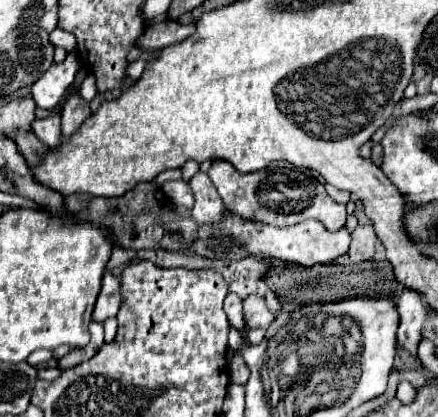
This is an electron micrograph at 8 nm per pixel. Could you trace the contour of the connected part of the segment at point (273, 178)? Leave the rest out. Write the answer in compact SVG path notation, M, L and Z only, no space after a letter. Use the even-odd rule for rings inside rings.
M213 160L209 178L215 184L223 204L235 214L249 218L253 222L263 222L271 226L293 226L301 220L313 218L321 222L329 232L337 232L345 226L345 204L337 204L307 170L291 166L267 166L251 174L239 174L229 162Z

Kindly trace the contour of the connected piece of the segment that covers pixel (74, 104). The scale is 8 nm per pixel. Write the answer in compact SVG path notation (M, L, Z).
M71 96L65 106L63 106L63 112L61 112L61 134L67 138L71 136L73 132L79 130L79 126L83 124L83 120L87 120L91 114L89 110L89 104L79 96Z

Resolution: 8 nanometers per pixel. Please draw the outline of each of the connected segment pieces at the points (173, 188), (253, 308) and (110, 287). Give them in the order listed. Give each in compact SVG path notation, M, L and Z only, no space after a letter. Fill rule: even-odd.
M173 180L173 182L165 182L163 184L165 196L175 204L175 206L183 206L183 208L191 208L193 206L193 190L185 180Z
M251 294L243 300L243 312L247 328L267 328L275 318L259 294Z
M107 272L105 278L103 278L101 294L99 294L97 304L95 304L93 320L95 322L105 322L107 318L115 318L119 308L121 308L121 282L119 282L117 276Z

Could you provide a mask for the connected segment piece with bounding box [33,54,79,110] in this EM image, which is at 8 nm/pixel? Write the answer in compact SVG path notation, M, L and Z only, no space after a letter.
M69 54L63 64L53 64L35 84L33 84L33 100L39 108L51 110L67 86L75 80L79 72L79 58L77 54Z

